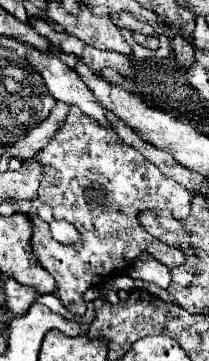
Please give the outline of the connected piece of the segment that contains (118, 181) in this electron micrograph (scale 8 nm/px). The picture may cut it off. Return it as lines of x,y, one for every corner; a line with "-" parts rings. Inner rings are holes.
72,106
62,128
34,158
42,166
42,180
38,198
32,200
28,212
28,218
34,224
30,244
40,266
54,276
58,284
56,294
68,312
82,316
86,310
84,292
98,282
108,280
108,274
126,270
140,254
150,254
168,268
186,262
180,248
150,236
136,216
142,208
166,208
172,216
184,218
190,214
192,198
180,184
162,176
162,172
158,172
158,168
154,168
154,164
150,164
136,148
124,144
114,130
94,124
94,120
82,116
80,110
-
42,204
52,208
54,220
74,224
80,232
76,244
60,244
52,238
48,222
36,216
36,208

